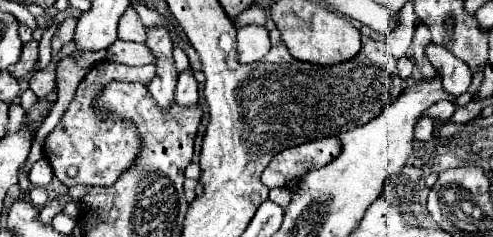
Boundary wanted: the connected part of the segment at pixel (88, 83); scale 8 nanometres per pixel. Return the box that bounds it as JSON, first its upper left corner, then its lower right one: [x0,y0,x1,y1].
[44,61,156,187]

